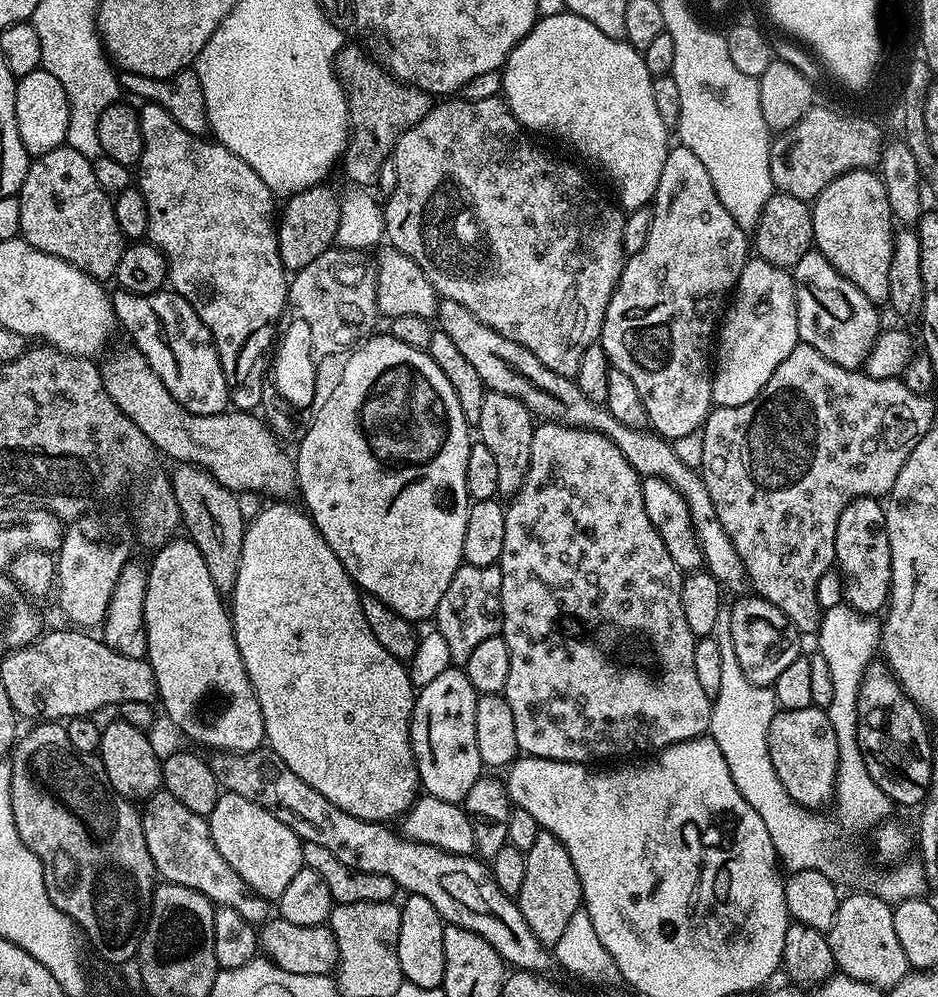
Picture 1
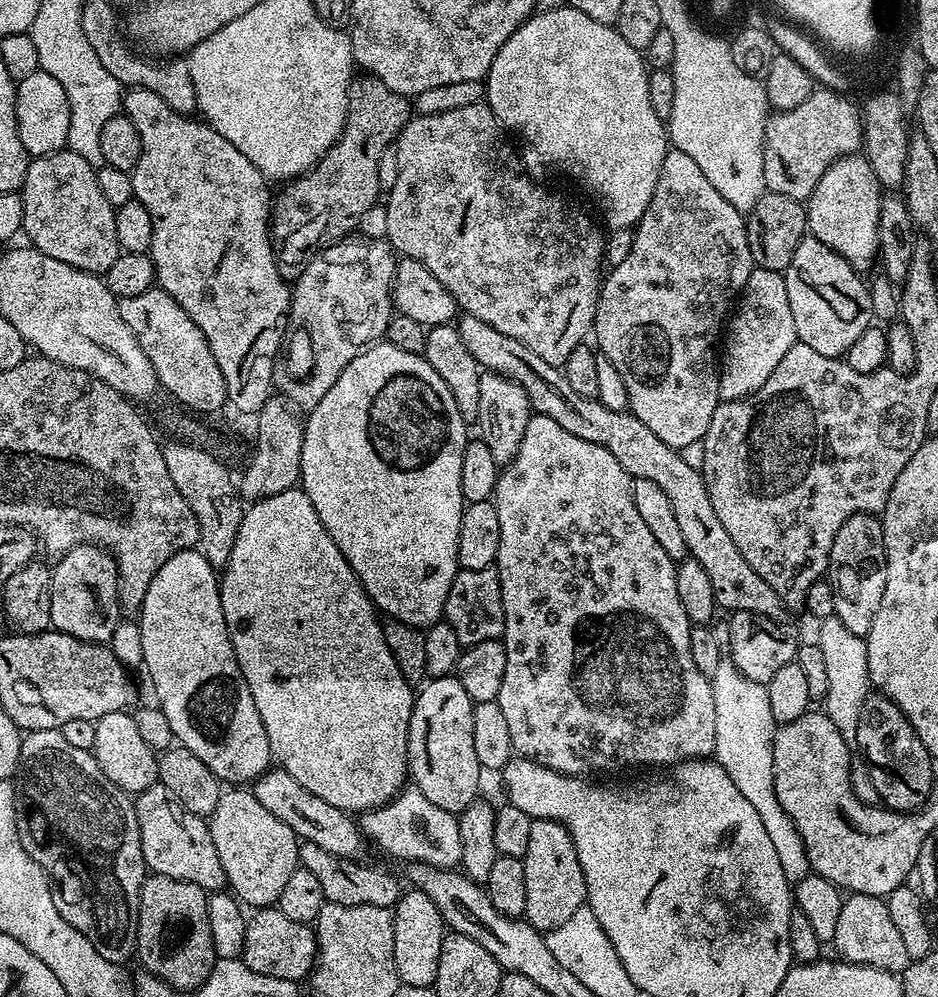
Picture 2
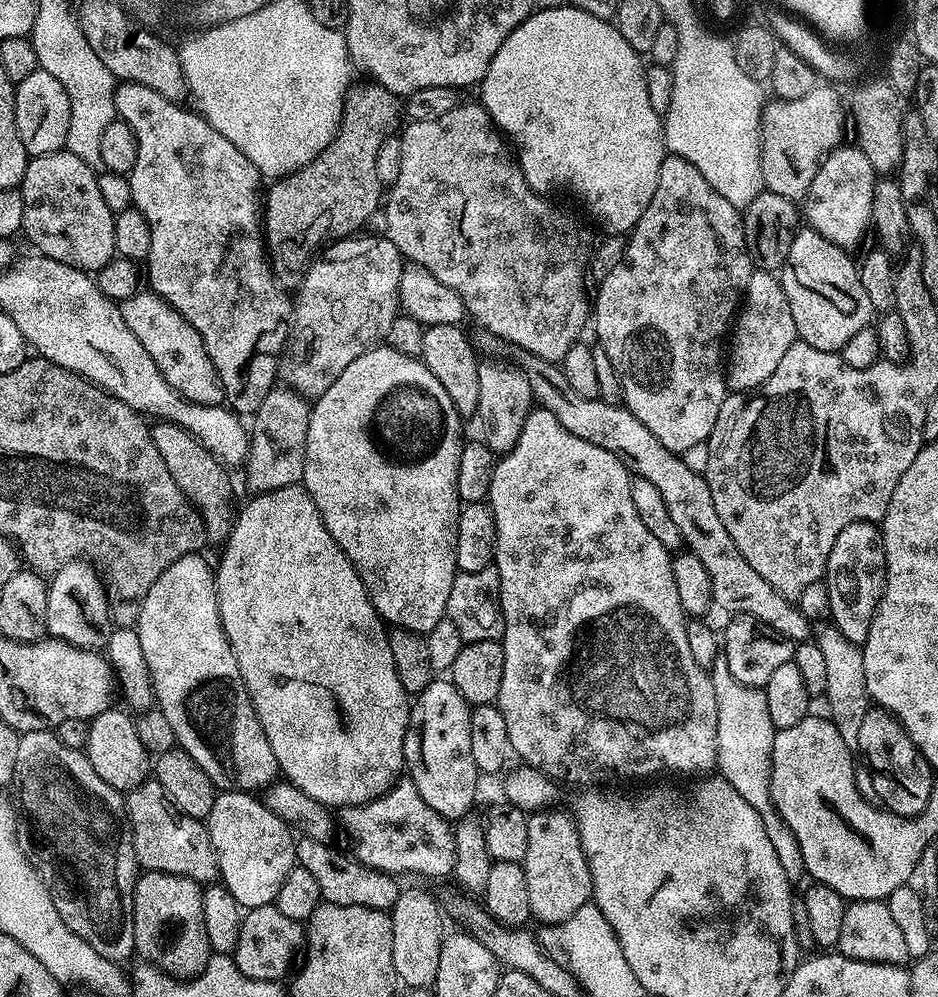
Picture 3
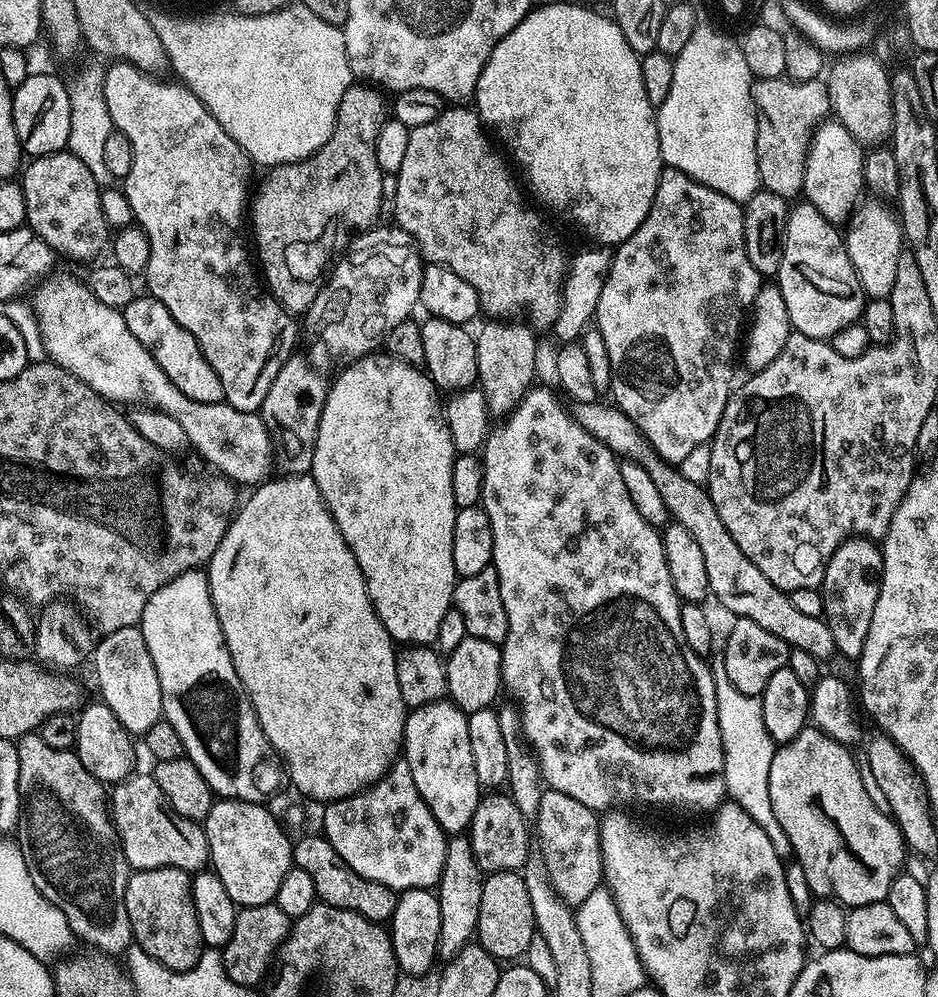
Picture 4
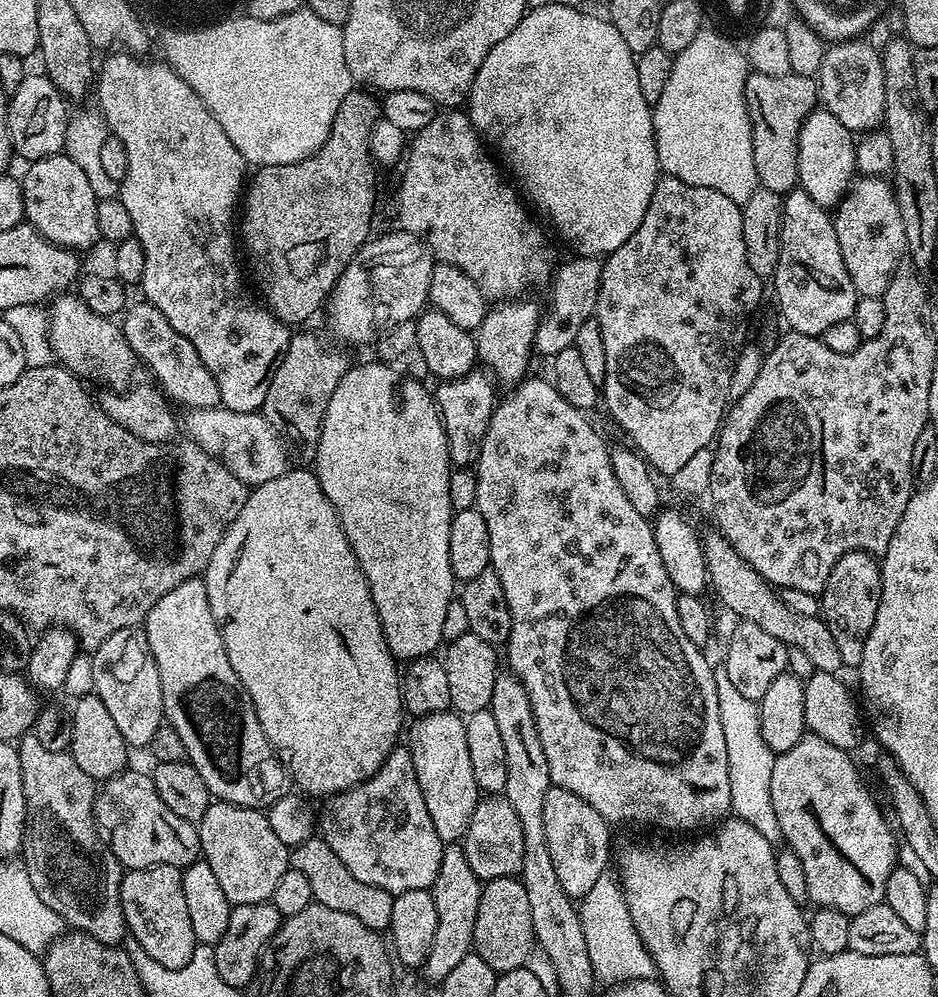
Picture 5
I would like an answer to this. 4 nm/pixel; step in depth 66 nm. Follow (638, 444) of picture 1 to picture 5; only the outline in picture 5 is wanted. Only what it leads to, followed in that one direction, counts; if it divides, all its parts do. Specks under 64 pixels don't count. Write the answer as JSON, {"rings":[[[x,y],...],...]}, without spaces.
{"rings":[[[712,530],[709,536],[703,537],[703,541],[711,589],[714,592],[716,590],[721,602],[736,615],[736,618],[754,622],[754,626],[774,634],[774,638],[778,638],[789,648],[803,650],[809,656],[810,662],[814,662],[818,672],[836,674],[841,671],[842,665],[838,646],[834,643],[834,634],[830,634],[820,616],[807,616],[790,610],[790,606],[786,606],[786,602],[780,600],[779,591],[764,580],[762,574],[758,574],[758,570],[754,570],[750,562],[746,562],[746,558],[742,558],[742,554],[738,554],[738,550],[734,550],[734,546],[730,546],[730,542],[725,540],[719,531]]]}

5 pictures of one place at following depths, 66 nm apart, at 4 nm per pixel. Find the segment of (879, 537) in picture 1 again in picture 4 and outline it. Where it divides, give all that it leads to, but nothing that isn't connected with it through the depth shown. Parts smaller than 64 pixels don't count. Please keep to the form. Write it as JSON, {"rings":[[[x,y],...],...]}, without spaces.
{"rings":[[[854,536],[843,540],[834,550],[824,568],[823,619],[834,634],[834,646],[839,655],[859,661],[866,646],[866,634],[870,634],[870,618],[874,618],[874,602],[878,602],[880,579],[884,573],[884,553],[873,541]]]}

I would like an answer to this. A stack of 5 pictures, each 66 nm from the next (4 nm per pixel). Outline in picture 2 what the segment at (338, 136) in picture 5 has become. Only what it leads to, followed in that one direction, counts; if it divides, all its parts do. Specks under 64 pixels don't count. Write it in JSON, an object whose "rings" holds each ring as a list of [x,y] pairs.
{"rings":[[[360,74],[353,79],[352,85],[348,88],[348,113],[339,138],[333,142],[328,153],[320,157],[316,165],[309,168],[305,175],[287,181],[281,187],[284,189],[280,193],[278,191],[275,193],[270,217],[272,249],[276,251],[278,270],[285,278],[295,278],[302,274],[302,270],[308,265],[309,257],[325,243],[324,235],[327,232],[329,241],[343,241],[351,233],[348,231],[359,225],[366,210],[377,207],[379,200],[376,199],[379,196],[381,199],[382,196],[378,180],[379,159],[382,158],[382,154],[387,148],[395,145],[397,136],[413,115],[414,108],[409,97],[390,90],[390,86],[386,86],[375,76]]]}

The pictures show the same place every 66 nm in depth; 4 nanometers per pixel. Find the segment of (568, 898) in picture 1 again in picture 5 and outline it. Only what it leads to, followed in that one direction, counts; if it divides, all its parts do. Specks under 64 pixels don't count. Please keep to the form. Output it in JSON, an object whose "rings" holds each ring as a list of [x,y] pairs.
{"rings":[[[553,786],[549,788],[546,803],[542,806],[542,826],[546,828],[546,847],[562,890],[573,898],[582,898],[594,890],[594,882],[602,879],[604,867],[608,864],[609,821],[598,814],[590,802],[578,798],[578,794]]]}

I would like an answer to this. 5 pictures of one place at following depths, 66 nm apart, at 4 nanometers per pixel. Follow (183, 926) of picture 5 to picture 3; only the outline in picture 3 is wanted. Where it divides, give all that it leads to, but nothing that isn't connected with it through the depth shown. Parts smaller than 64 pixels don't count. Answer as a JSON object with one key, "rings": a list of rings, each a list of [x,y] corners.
{"rings":[[[149,872],[137,875],[134,902],[135,955],[141,961],[161,968],[177,981],[199,976],[213,956],[210,938],[206,938],[206,917],[202,915],[204,888],[191,880],[169,872]]]}

